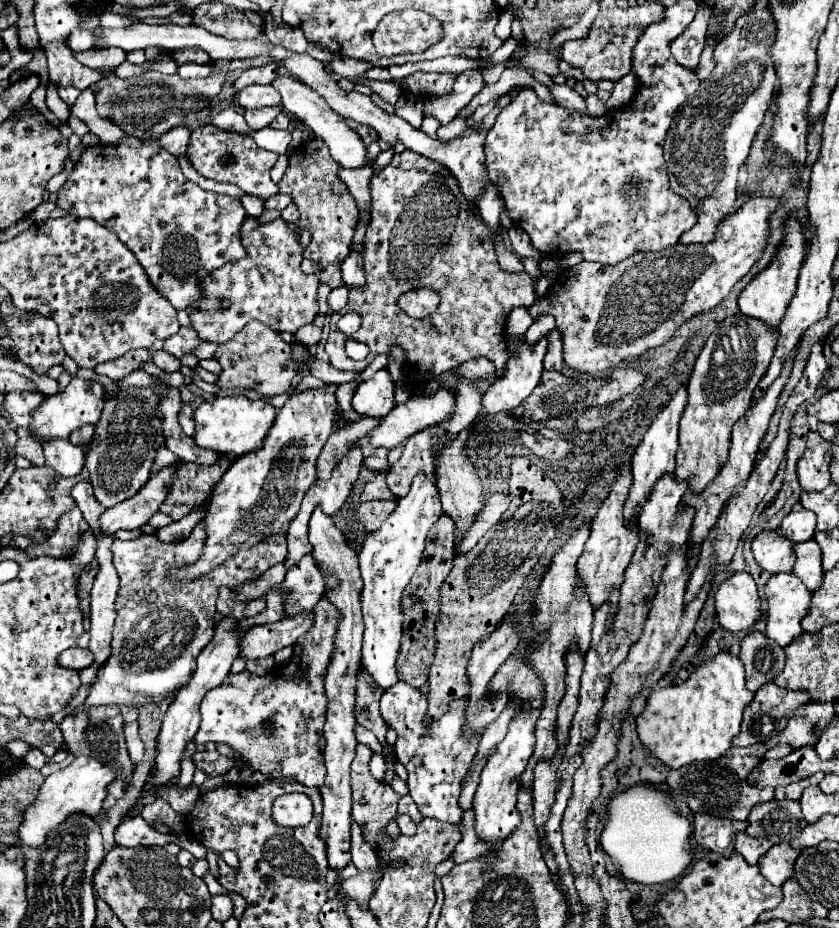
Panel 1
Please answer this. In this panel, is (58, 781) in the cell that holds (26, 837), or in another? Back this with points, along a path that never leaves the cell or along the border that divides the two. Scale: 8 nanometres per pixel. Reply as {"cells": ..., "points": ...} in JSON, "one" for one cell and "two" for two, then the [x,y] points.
{"cells":"one","points":[[50,809]]}

